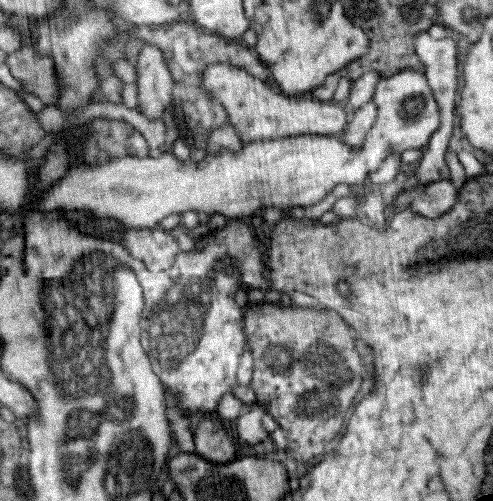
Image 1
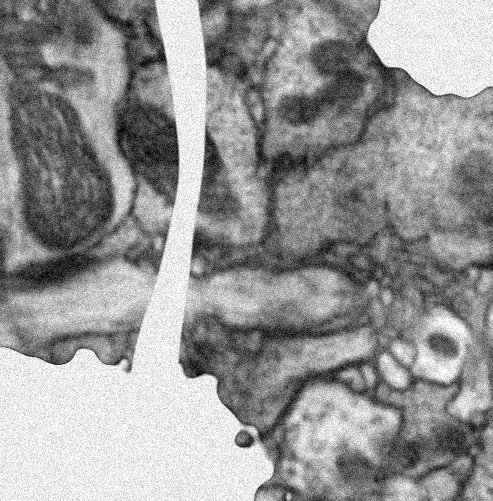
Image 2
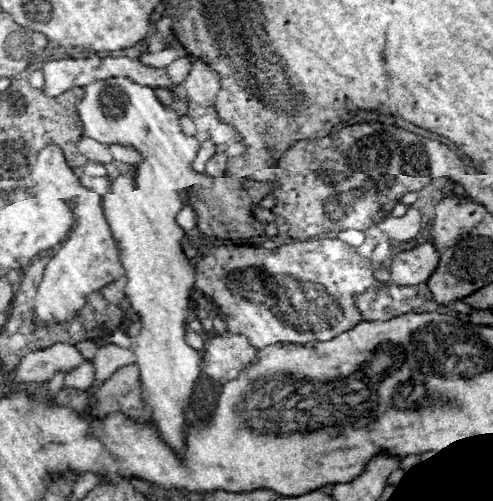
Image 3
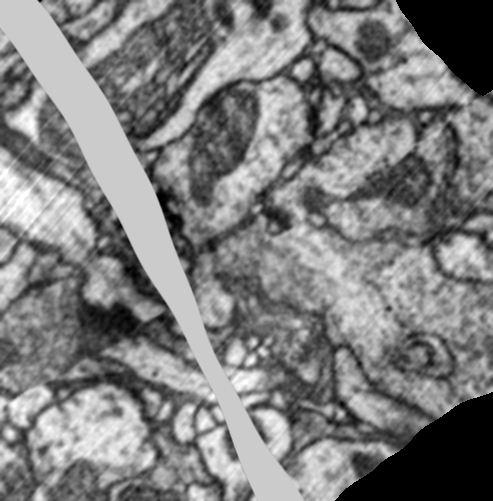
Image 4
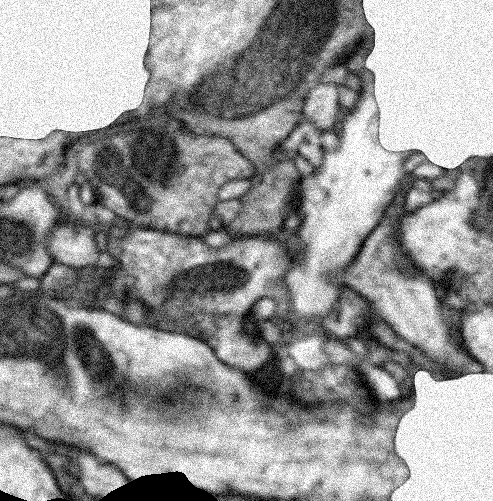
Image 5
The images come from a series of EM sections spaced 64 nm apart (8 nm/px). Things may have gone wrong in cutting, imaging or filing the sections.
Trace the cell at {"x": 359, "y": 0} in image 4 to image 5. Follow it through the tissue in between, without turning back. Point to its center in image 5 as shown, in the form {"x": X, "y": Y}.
{"x": 2, "y": 273}

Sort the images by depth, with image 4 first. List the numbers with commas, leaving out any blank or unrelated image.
4, 2, 1, 3, 5

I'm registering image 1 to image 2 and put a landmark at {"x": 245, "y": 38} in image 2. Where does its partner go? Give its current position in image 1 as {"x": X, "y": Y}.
{"x": 246, "y": 435}

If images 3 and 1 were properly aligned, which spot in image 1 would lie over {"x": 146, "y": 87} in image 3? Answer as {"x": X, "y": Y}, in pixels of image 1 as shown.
{"x": 424, "y": 142}

